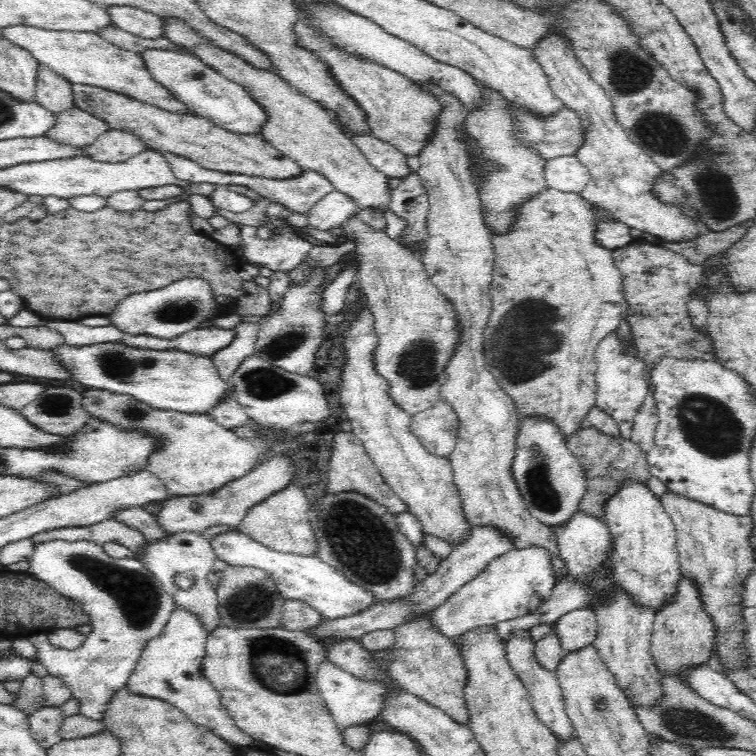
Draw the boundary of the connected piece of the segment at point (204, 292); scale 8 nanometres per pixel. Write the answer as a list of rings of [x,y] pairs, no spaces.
[[[184,278],[158,290],[136,292],[120,300],[108,316],[111,324],[130,334],[146,334],[165,339],[179,339],[194,328],[205,326],[220,313],[211,285],[203,278]]]

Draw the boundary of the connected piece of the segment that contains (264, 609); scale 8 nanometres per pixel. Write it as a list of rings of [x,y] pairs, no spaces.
[[[228,565],[217,586],[219,624],[232,628],[276,628],[281,626],[282,608],[286,602],[281,598],[277,584],[261,568]]]

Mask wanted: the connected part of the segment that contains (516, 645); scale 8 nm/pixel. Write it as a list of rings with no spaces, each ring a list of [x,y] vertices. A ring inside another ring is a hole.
[[[522,629],[510,635],[510,638],[505,642],[505,647],[507,659],[512,665],[512,670],[518,675],[518,678],[524,683],[524,687],[528,690],[531,704],[535,714],[538,716],[538,720],[548,726],[562,744],[564,741],[570,740],[570,738],[576,738],[576,730],[565,710],[566,704],[564,703],[564,696],[557,675],[540,666],[538,659],[535,657],[535,642],[530,636],[530,631]]]

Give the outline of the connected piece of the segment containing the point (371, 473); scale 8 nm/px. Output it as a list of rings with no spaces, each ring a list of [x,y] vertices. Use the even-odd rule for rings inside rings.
[[[340,431],[334,435],[332,455],[329,459],[328,495],[340,492],[358,492],[374,502],[386,507],[388,512],[398,516],[407,510],[406,503],[402,501],[388,486],[378,467],[366,452],[364,445],[354,436],[352,431]]]

